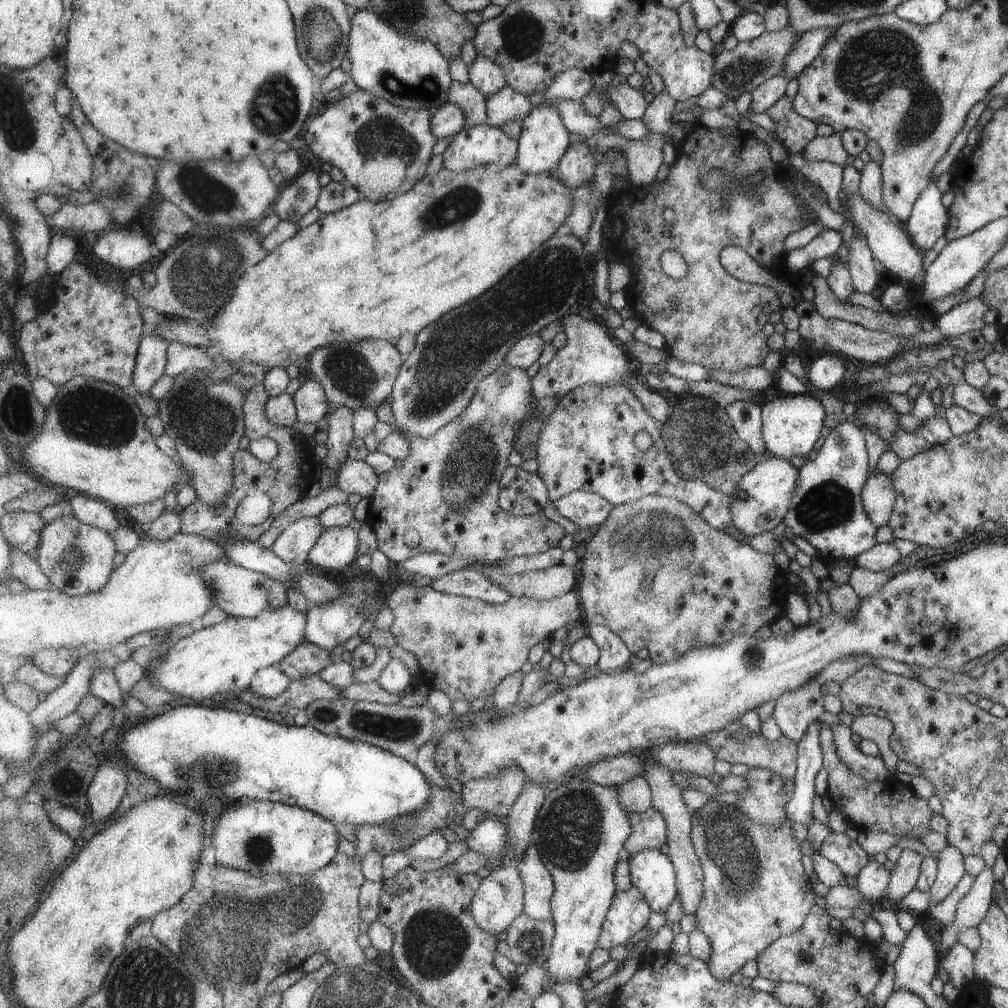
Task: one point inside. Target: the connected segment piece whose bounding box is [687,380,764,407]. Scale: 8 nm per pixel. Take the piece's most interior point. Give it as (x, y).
(724, 395)

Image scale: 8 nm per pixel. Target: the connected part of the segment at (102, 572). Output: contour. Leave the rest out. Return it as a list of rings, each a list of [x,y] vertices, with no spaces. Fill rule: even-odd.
[[[70,514],[46,524],[37,551],[42,571],[55,588],[66,595],[78,597],[101,591],[106,586],[115,568],[113,558],[118,550],[110,532],[85,524]]]

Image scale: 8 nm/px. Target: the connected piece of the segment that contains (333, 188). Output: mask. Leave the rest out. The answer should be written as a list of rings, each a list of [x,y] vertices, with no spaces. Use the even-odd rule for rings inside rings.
[[[330,181],[324,187],[317,203],[317,208],[324,214],[339,212],[357,201],[365,199],[362,192],[358,188],[348,182]]]

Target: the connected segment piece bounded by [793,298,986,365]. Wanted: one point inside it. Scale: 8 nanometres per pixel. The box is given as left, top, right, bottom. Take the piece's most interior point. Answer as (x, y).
(851, 340)

